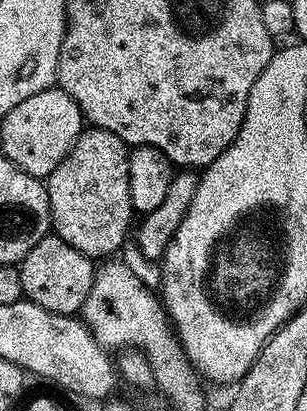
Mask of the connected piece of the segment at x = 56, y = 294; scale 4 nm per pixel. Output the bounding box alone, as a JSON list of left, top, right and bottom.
[17,234,96,316]

